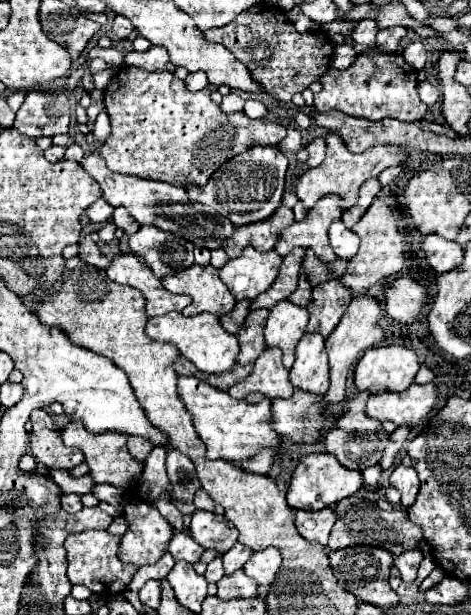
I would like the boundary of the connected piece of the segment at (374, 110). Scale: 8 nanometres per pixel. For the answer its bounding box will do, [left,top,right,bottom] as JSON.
[314,48,430,122]

